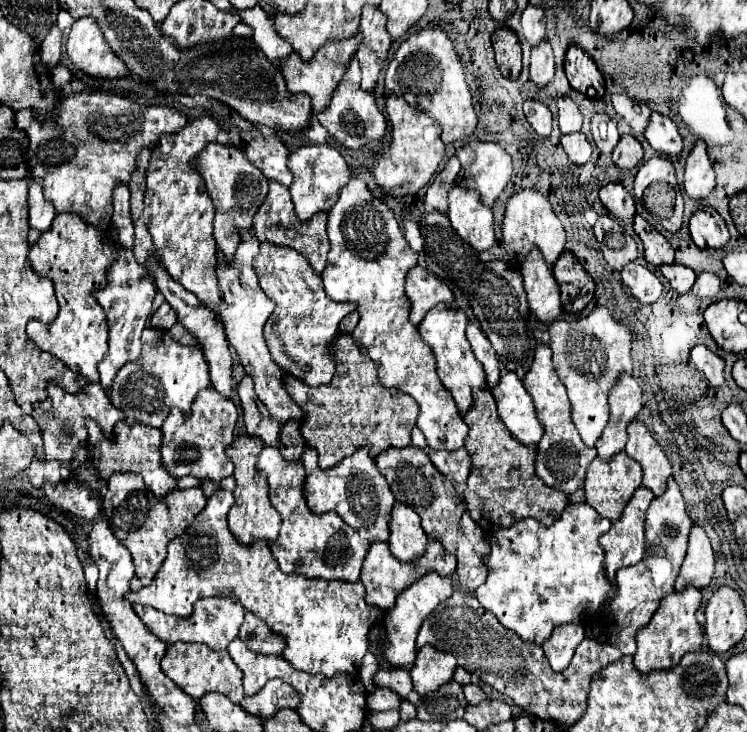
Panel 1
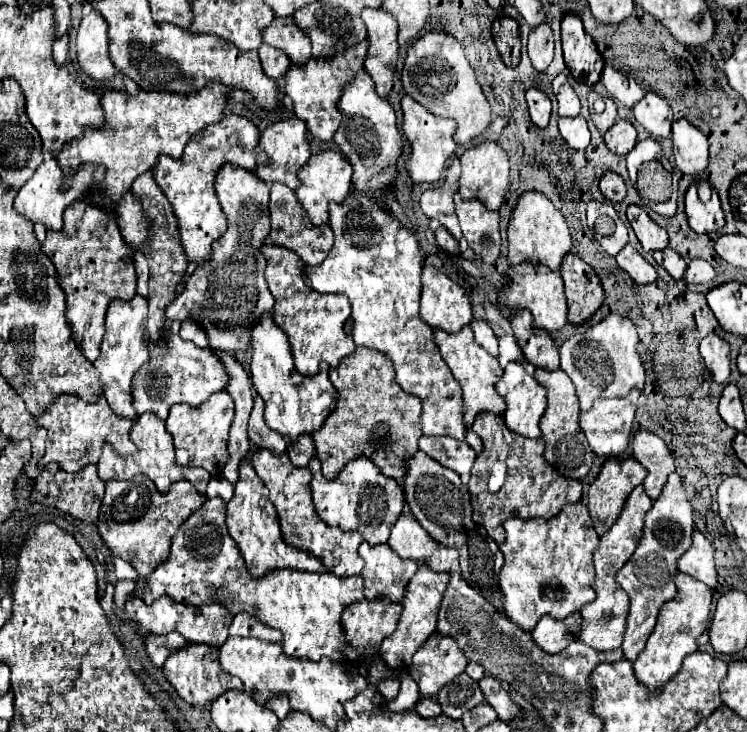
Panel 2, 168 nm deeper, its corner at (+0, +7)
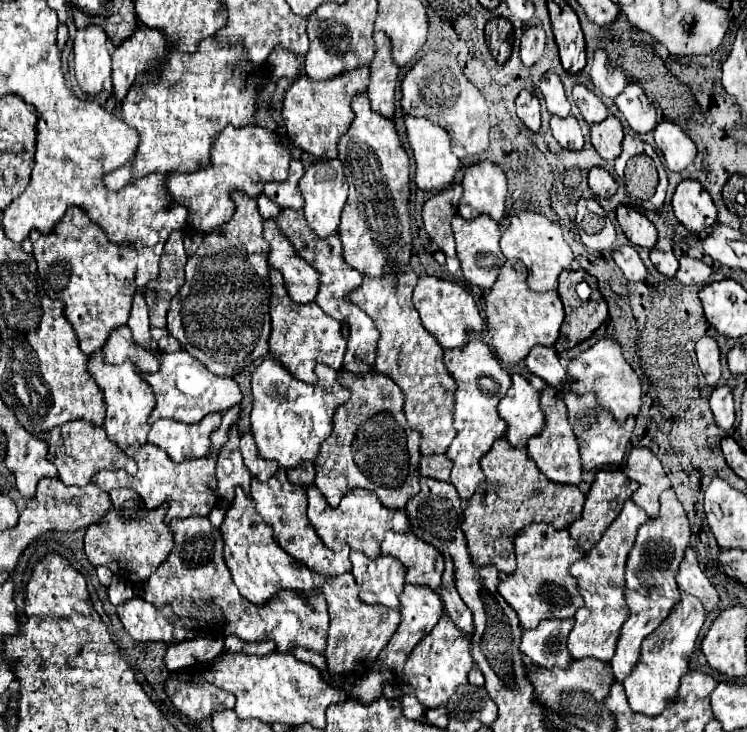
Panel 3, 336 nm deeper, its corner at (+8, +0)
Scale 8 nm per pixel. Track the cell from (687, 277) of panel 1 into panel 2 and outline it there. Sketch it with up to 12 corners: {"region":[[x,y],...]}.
{"region":[[670,247],[662,251],[662,265],[676,281],[684,279],[686,263]]}

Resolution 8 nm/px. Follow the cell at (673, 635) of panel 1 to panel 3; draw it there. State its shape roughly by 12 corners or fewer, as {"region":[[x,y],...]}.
{"region":[[682,594],[622,682],[646,716],[676,702],[706,612]]}

